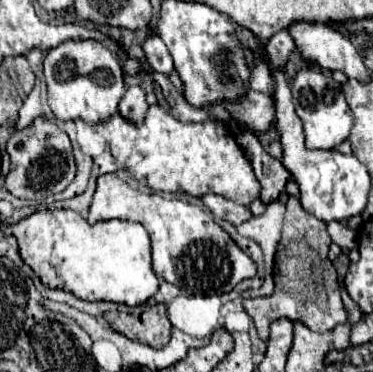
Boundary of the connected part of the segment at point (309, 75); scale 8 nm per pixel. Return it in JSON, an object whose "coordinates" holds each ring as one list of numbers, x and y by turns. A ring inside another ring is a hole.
{"coordinates":[[319,67,301,69,291,81,291,93,295,111,305,125,305,145,309,149,333,149,349,137,349,131,353,127,353,113,345,101,341,85,331,77,331,73,327,75],[323,99,329,99,329,103]]}

